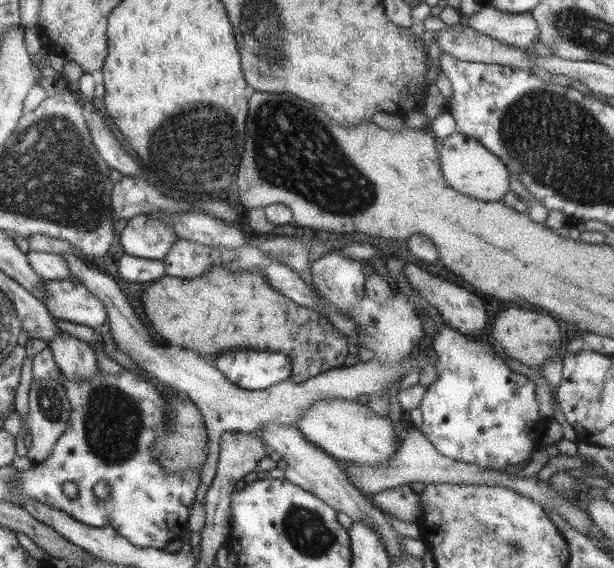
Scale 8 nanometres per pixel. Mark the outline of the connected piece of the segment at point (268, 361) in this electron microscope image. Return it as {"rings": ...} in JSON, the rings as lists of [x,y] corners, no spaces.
{"rings":[[[225,351],[212,357],[214,366],[232,384],[245,390],[259,391],[290,377],[289,359],[278,352]]]}

